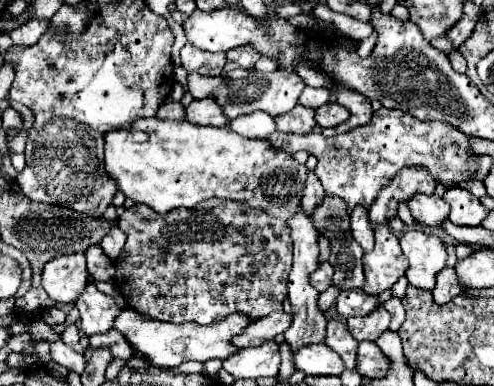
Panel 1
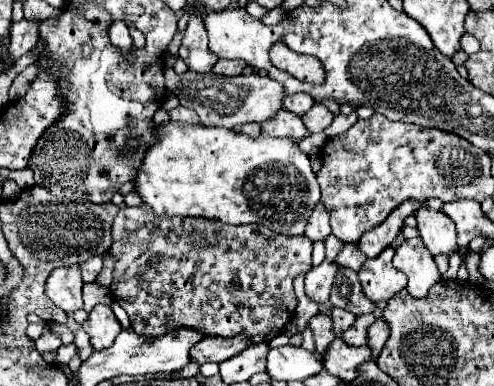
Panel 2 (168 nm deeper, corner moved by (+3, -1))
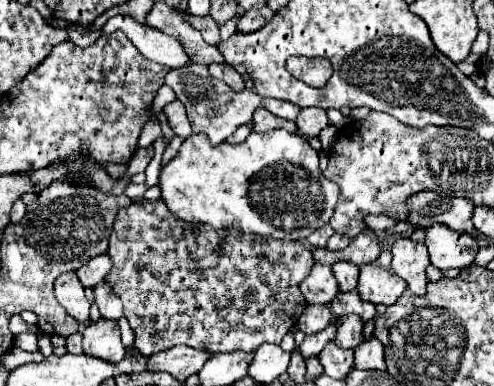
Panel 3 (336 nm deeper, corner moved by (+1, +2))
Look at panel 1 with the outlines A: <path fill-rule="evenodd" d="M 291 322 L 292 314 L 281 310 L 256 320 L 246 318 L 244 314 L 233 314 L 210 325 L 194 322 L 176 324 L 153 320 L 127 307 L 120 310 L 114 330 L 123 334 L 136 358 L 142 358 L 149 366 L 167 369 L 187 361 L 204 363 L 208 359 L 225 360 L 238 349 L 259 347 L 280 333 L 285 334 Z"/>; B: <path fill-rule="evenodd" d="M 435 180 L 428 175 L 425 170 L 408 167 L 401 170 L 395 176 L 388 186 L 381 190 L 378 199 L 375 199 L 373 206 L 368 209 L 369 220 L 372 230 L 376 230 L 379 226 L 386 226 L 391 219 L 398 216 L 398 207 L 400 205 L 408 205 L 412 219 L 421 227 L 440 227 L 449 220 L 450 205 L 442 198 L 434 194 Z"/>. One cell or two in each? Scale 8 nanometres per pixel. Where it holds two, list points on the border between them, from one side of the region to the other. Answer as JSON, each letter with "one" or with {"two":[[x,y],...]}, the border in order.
{"A":{"two":[[256,320],[253,320],[230,340],[238,348]]},"B":{"two":[[433,194],[417,193],[407,204]]}}

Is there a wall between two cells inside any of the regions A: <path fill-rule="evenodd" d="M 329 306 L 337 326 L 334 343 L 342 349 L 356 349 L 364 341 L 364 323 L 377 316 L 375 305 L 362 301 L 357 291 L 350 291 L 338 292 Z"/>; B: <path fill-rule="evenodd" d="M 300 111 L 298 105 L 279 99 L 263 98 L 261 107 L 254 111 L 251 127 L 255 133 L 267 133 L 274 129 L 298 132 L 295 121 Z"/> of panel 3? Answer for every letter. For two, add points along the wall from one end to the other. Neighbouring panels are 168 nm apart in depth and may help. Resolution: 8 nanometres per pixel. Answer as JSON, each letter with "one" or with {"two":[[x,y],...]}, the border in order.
{"A":{"two":[[334,317],[352,313],[359,316],[364,322]]},"B":{"two":[[261,106],[275,116],[294,122]]}}

